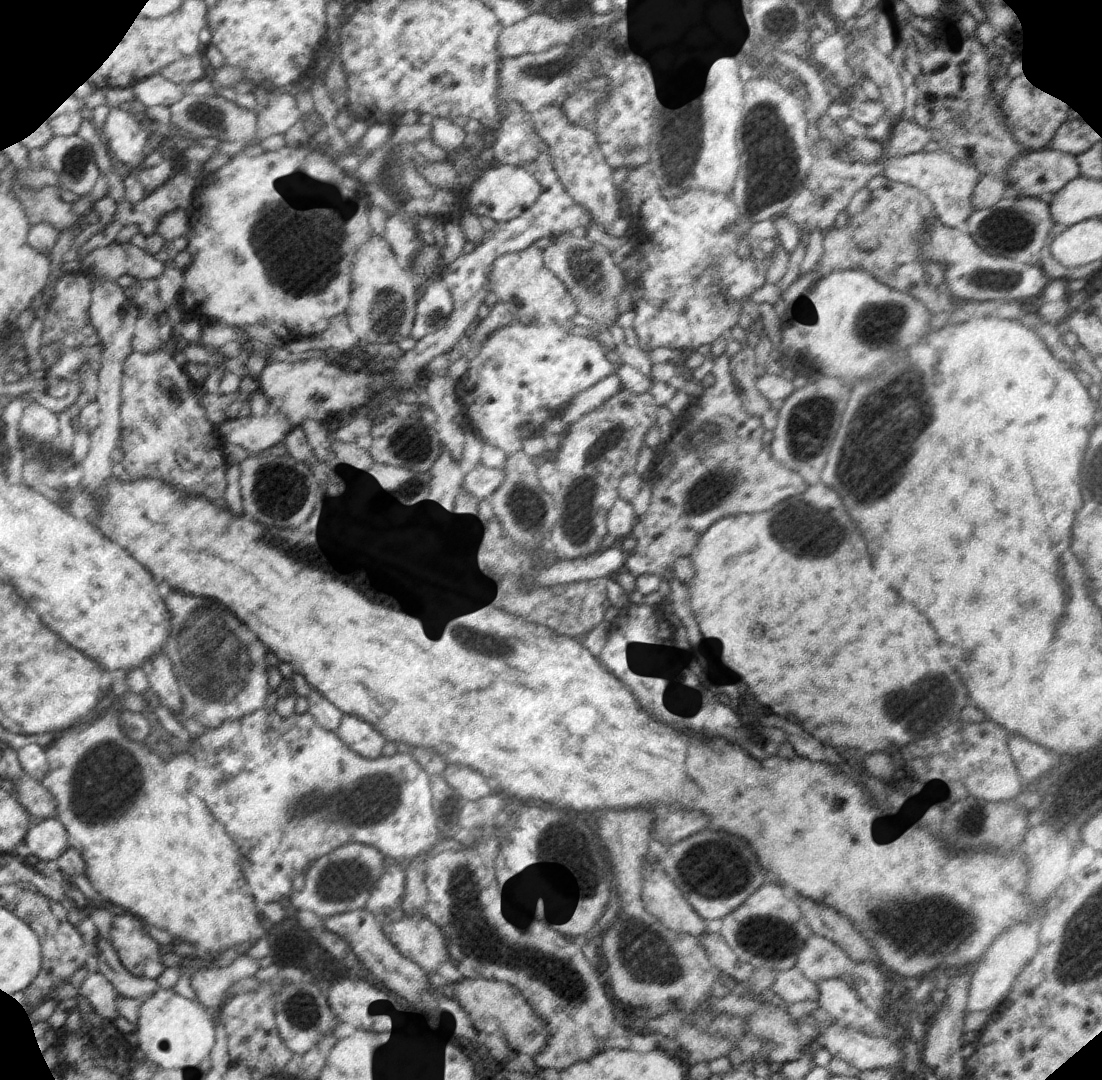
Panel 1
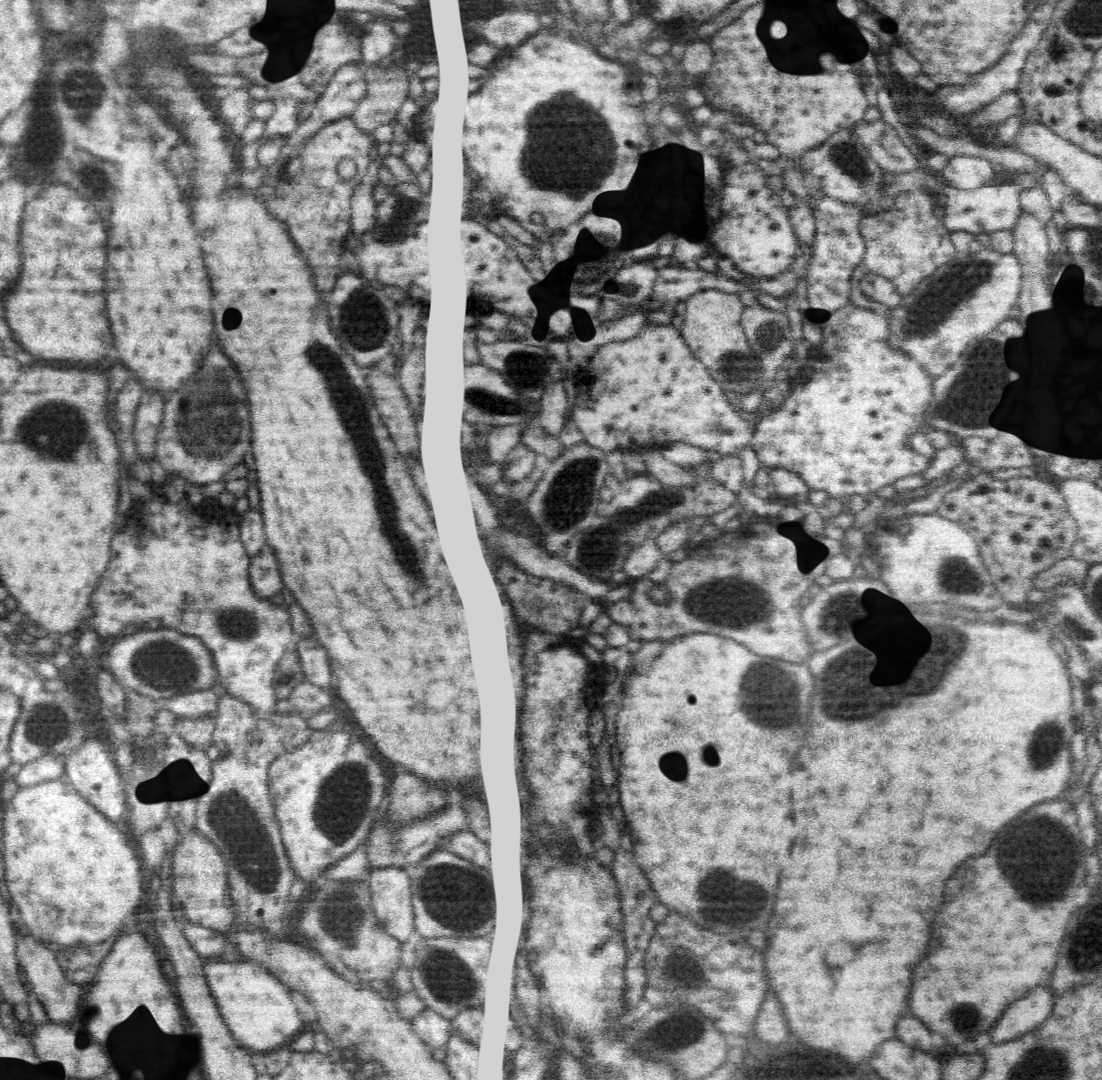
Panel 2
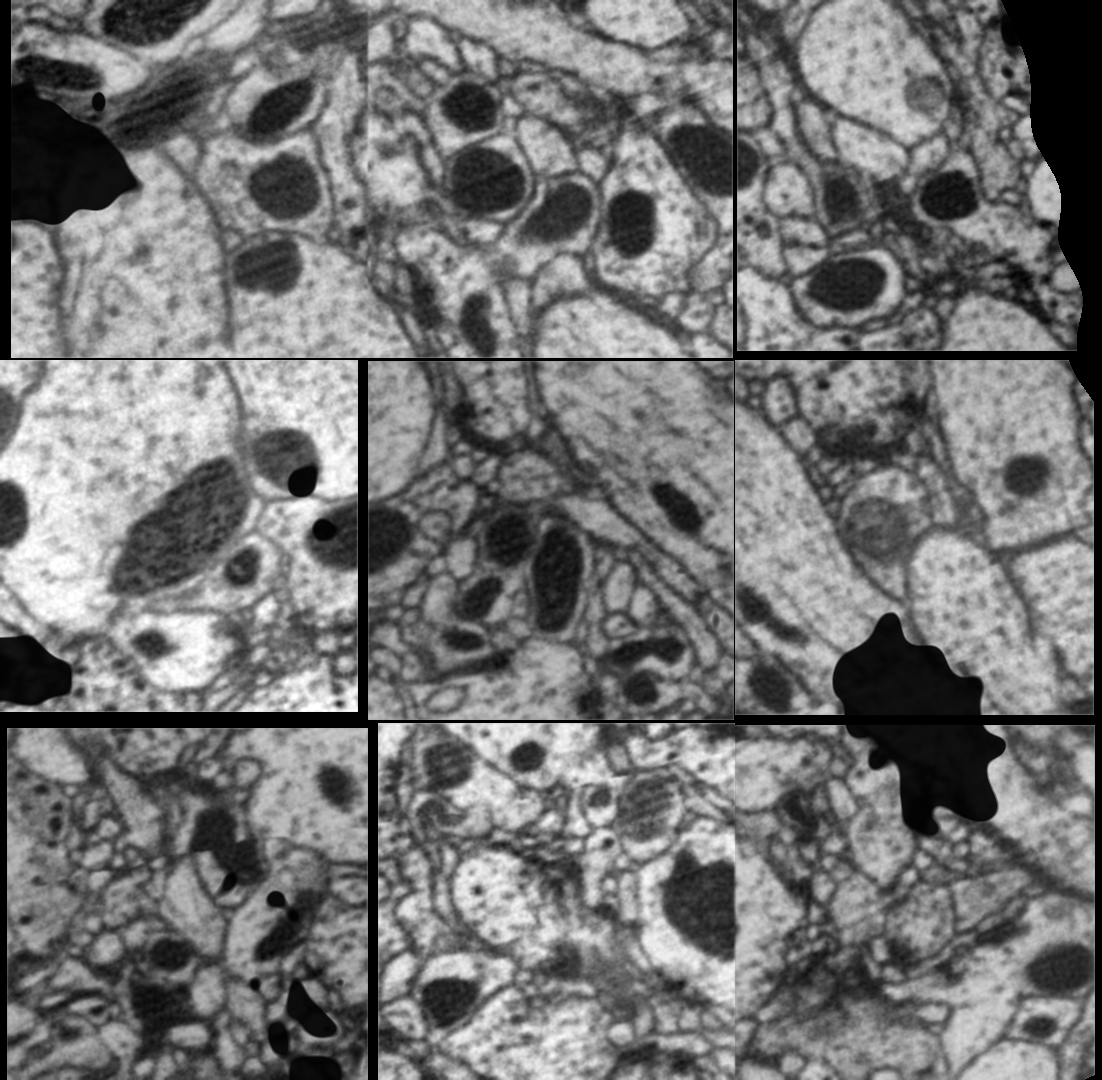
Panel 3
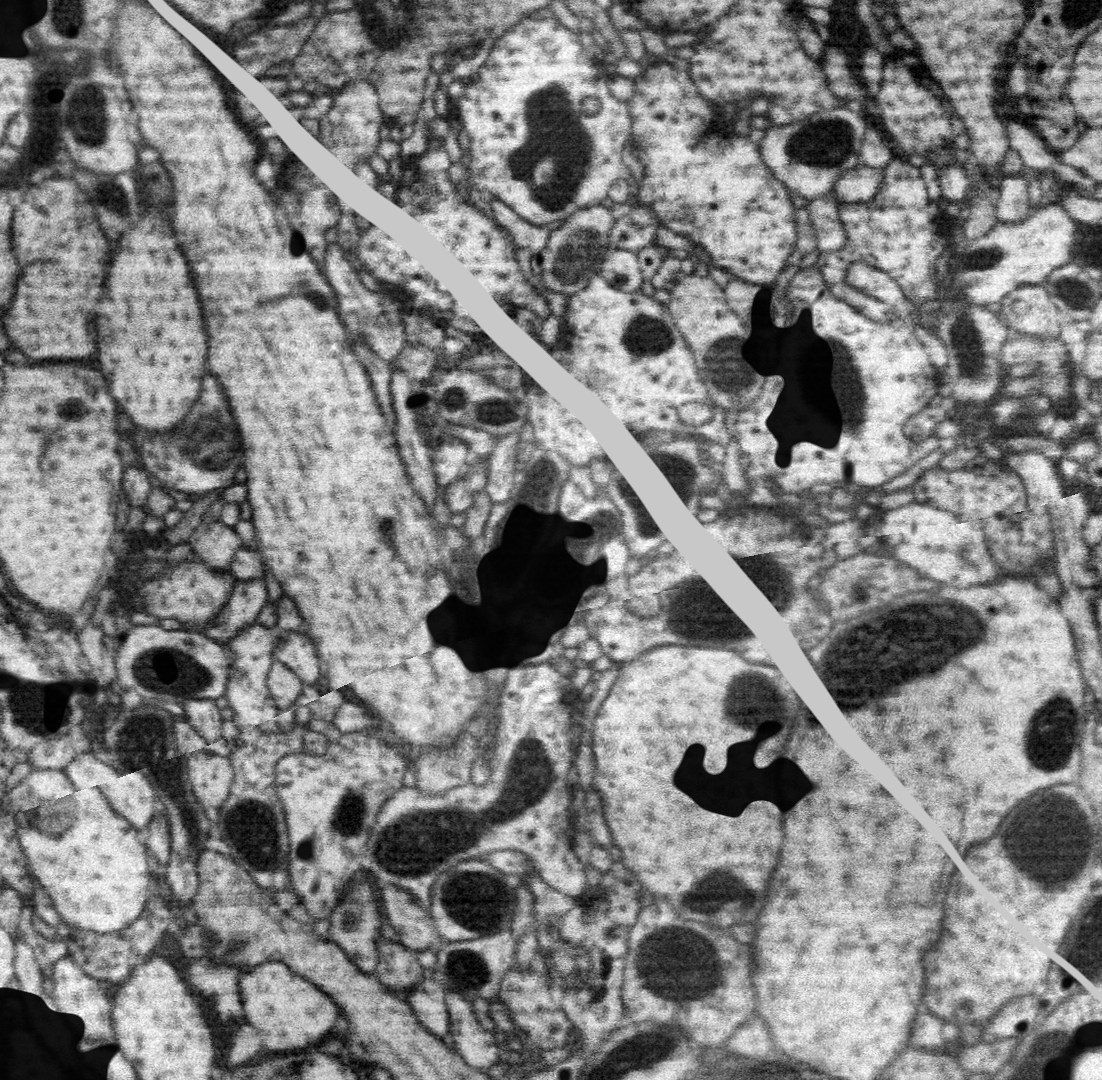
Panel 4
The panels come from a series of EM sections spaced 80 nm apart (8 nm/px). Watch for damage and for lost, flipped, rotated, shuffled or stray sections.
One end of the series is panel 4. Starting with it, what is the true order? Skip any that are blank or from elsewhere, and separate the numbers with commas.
4, 3, 2, 1

